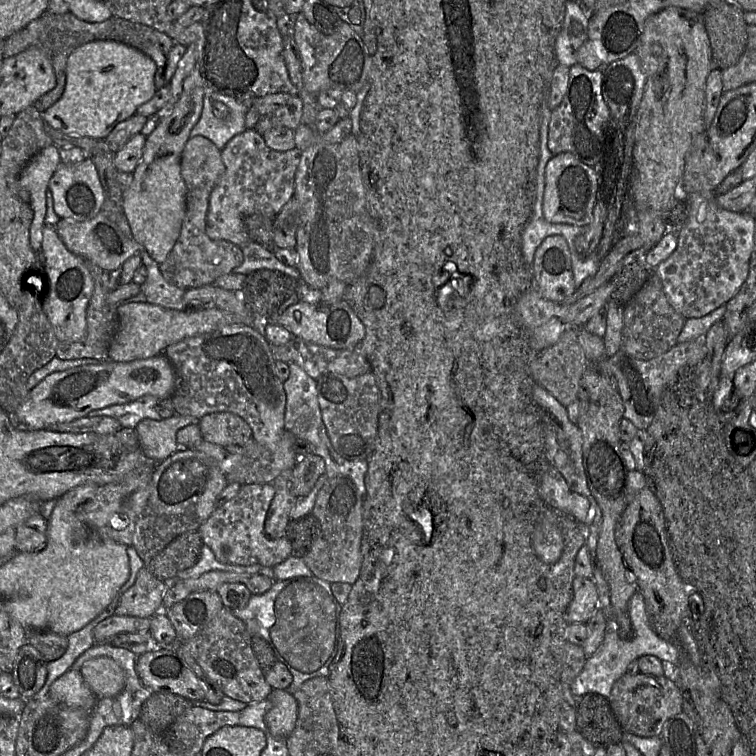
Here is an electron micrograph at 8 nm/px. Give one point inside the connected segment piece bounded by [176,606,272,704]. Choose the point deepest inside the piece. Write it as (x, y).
(223, 649)

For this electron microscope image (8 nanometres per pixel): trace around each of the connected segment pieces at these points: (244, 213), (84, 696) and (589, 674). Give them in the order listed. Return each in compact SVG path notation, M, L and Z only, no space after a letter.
M247 129L233 137L221 154L225 171L209 197L206 233L211 239L226 240L243 248L251 242L244 226L245 217L262 213L275 218L294 196L301 151L297 147L286 152L273 150L255 129Z
M70 669L50 686L48 695L55 701L70 708L92 711L97 703L97 696L85 682L80 670Z
M637 591L629 601L628 613L630 616L634 636L630 640L622 639L618 634L618 624L614 619L608 620L605 637L596 652L587 658L583 670L570 685L571 693L580 698L588 693L597 693L608 699L614 683L620 679L628 666L638 658L652 655L661 661L668 661L676 665L679 660L678 645L674 645L657 635L649 623L643 595Z

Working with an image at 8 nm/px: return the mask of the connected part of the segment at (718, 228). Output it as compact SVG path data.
M691 193L684 202L688 208L688 218L677 230L677 247L652 273L660 278L672 307L685 319L689 319L703 317L725 305L746 281L754 247L755 216L747 211L723 209L717 204L714 193Z

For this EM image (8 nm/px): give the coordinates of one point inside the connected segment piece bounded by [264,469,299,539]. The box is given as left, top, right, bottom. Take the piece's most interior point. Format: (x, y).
(278, 516)

